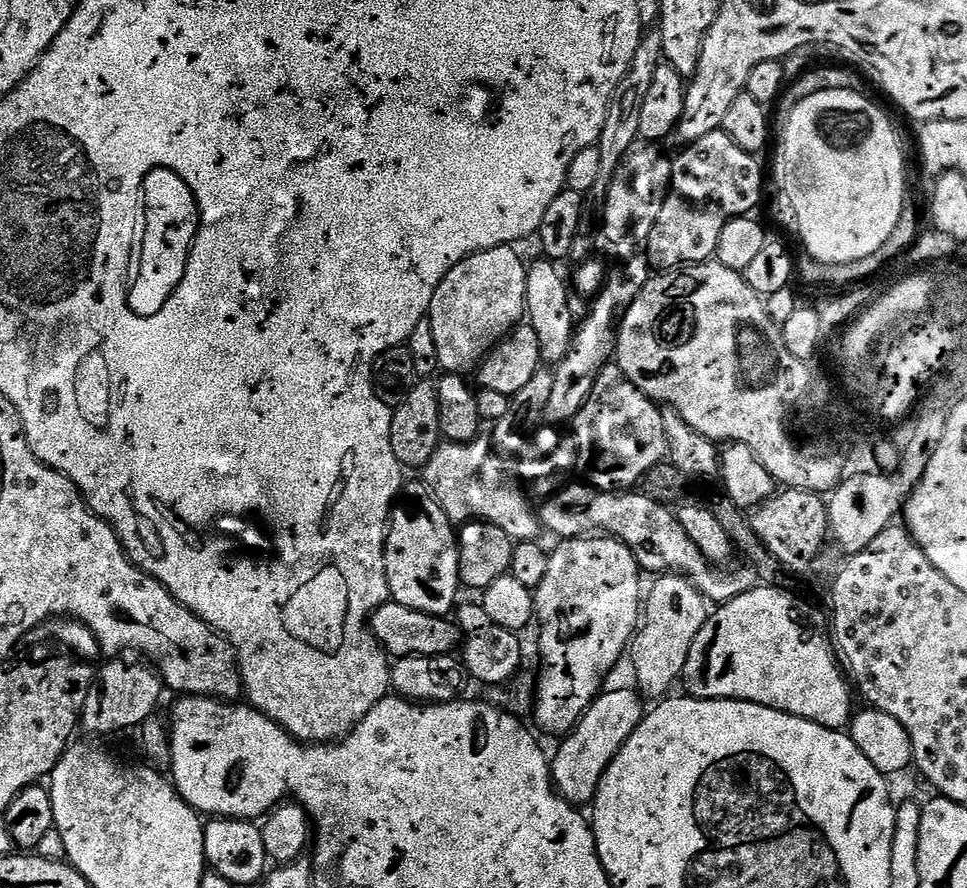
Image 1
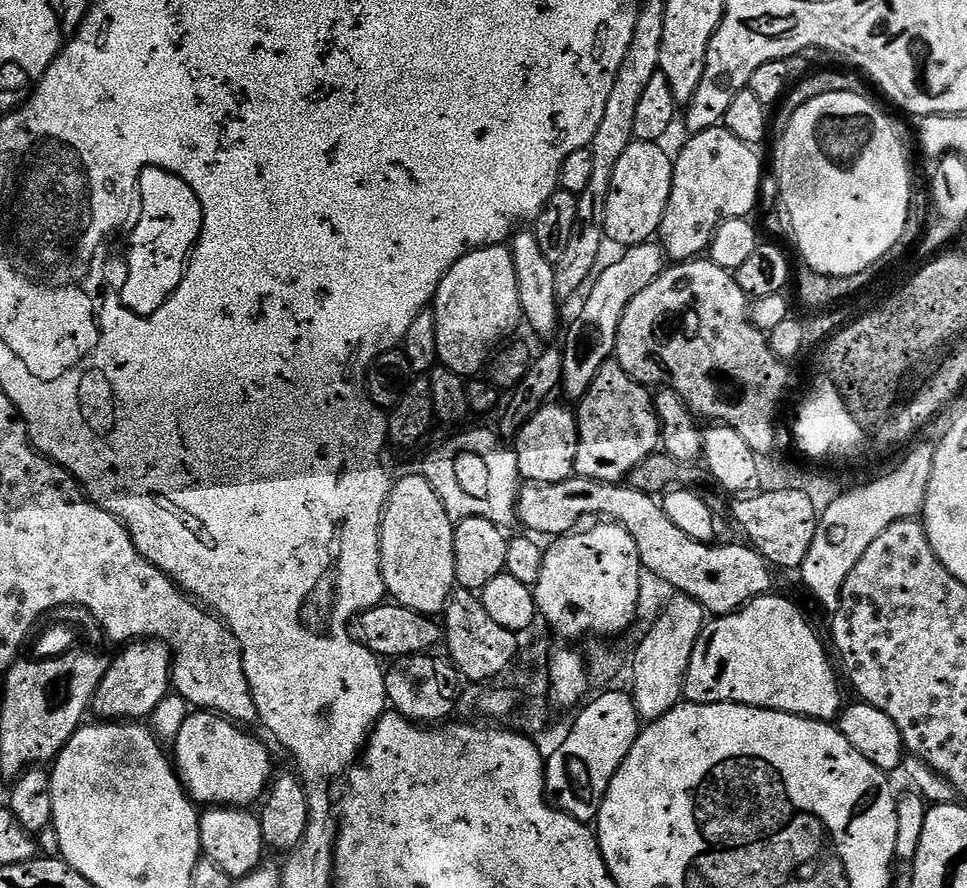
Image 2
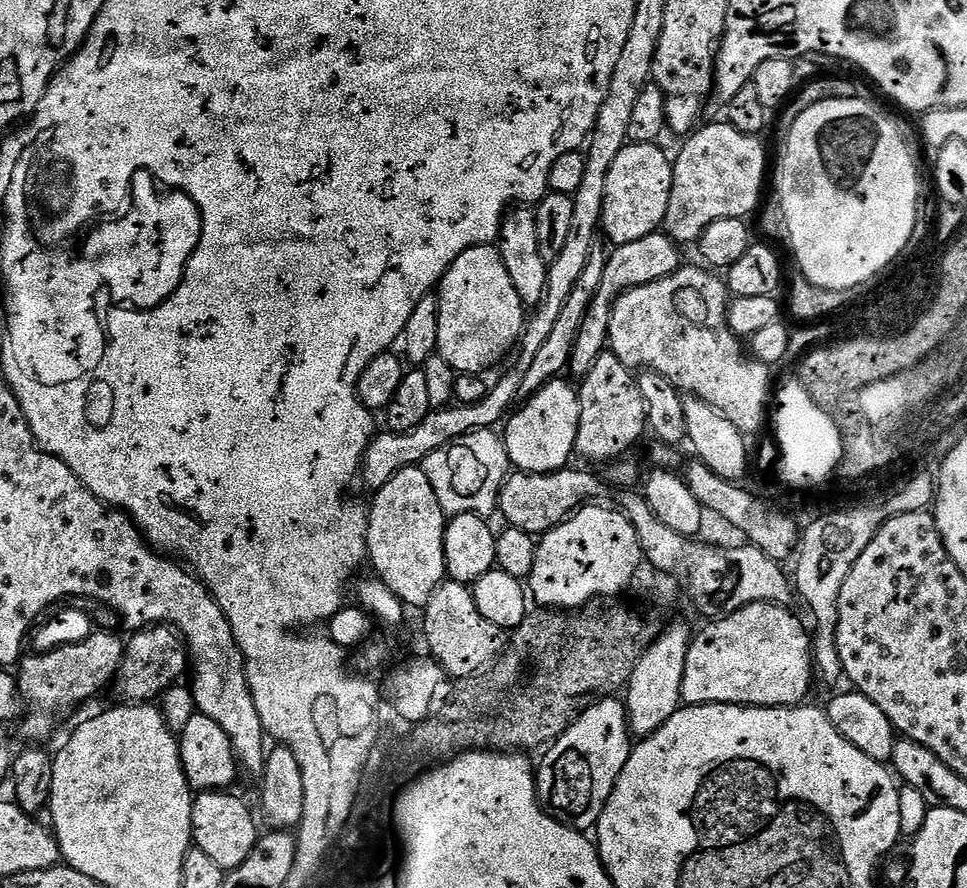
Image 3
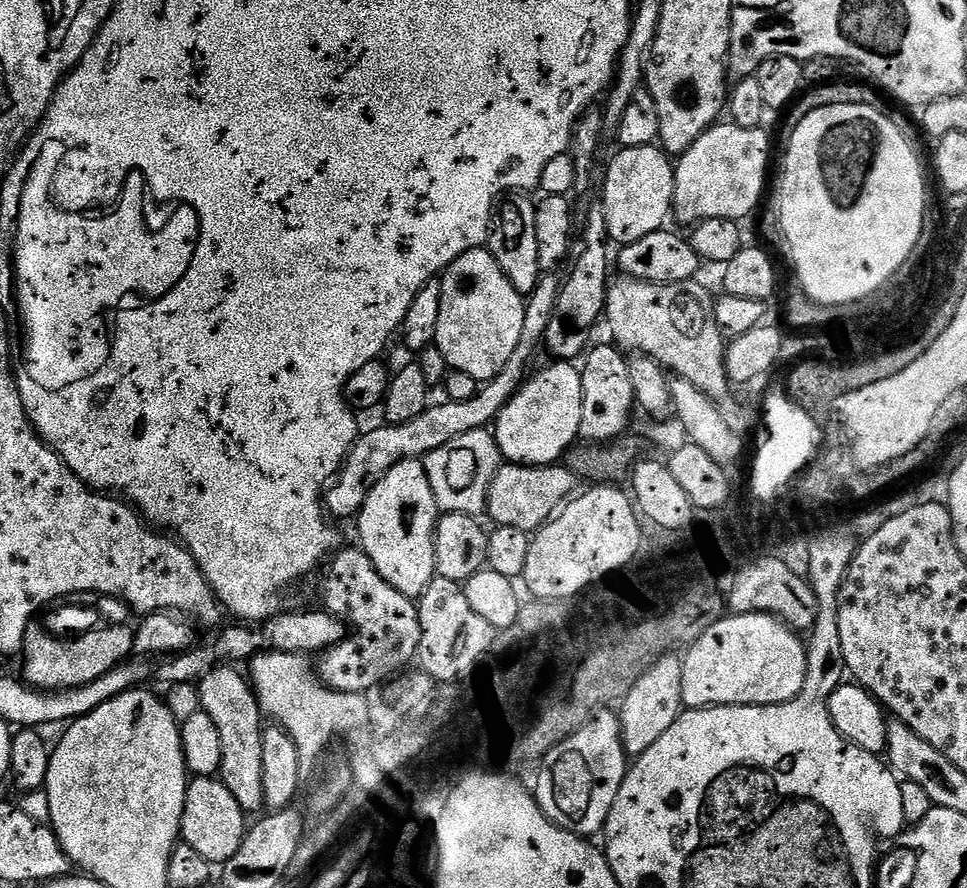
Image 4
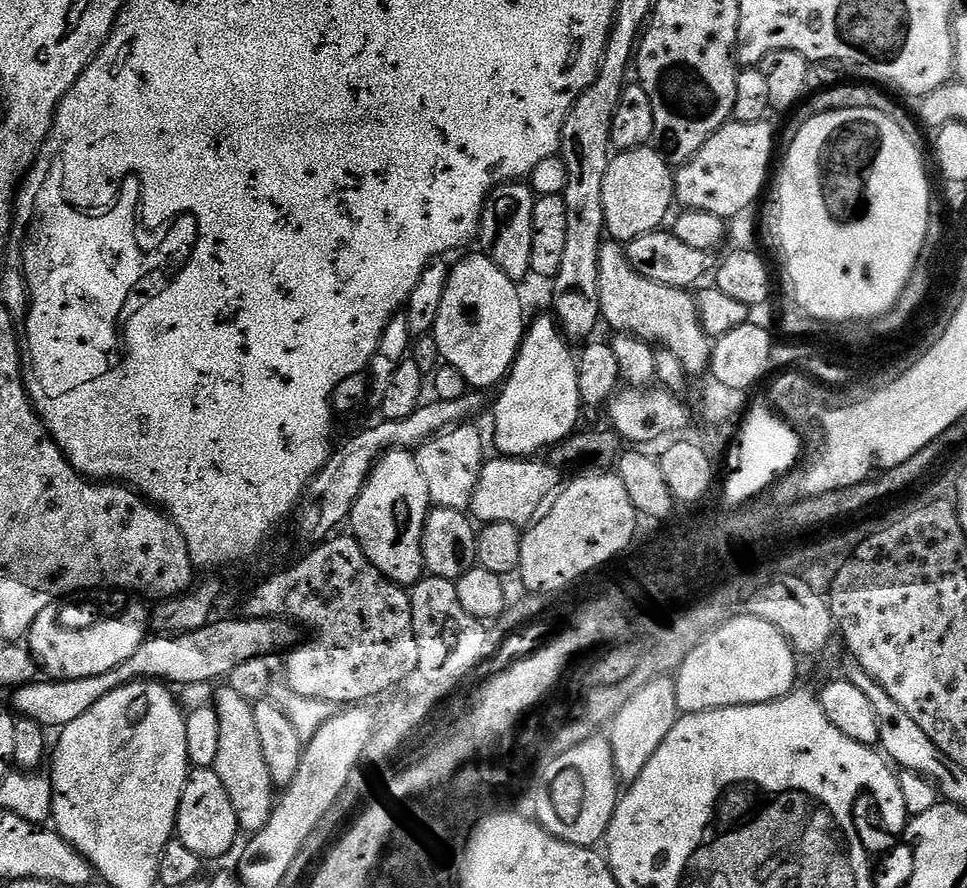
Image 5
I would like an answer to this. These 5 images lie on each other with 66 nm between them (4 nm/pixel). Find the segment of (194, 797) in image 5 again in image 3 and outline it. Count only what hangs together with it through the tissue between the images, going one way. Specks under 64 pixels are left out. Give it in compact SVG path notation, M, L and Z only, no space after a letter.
M204 790L192 802L192 838L211 860L226 870L242 866L254 850L258 839L258 820L252 812L228 790Z

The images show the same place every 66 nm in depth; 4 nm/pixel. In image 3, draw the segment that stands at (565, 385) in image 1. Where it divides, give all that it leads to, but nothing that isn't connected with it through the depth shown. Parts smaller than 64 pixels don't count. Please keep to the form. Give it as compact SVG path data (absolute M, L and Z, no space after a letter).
M657 230L646 234L646 238L638 238L638 242L617 244L607 253L606 271L602 274L602 282L592 299L590 310L582 322L582 330L578 330L578 338L574 342L574 354L568 363L571 375L582 378L598 362L598 358L608 348L608 331L612 307L616 305L624 293L632 288L641 288L647 284L658 282L662 278L672 276L682 266L681 249L663 231Z

